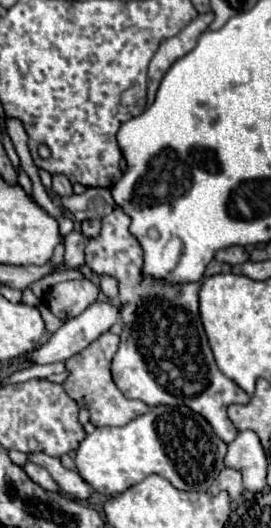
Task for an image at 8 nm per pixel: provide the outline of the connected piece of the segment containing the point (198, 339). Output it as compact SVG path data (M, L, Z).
M115 207L111 215L103 217L103 227L101 235L95 239L89 239L85 257L87 257L87 267L91 267L97 275L111 275L119 281L119 303L121 303L121 321L123 321L123 333L121 333L121 345L119 351L115 353L111 363L111 373L113 381L121 392L131 399L139 399L147 403L149 407L155 405L187 405L191 411L203 415L209 425L213 427L215 435L231 443L237 437L235 425L227 417L227 407L237 403L237 405L247 405L249 395L239 389L235 381L225 377L219 367L215 365L213 353L207 345L207 335L201 325L199 317L199 303L197 303L197 293L201 283L191 283L191 285L167 285L155 279L145 279L141 273L143 267L143 251L139 241L131 237L129 233L129 223L131 219L123 213L123 209Z

